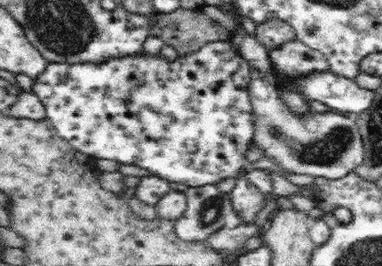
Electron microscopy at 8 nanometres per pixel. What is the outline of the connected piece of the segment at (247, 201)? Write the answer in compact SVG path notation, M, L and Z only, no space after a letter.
M243 173L234 180L233 187L229 191L236 213L244 215L246 221L254 221L253 213L263 201L264 193L250 180L247 173Z

